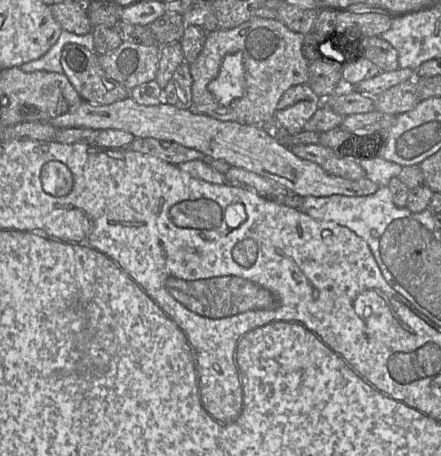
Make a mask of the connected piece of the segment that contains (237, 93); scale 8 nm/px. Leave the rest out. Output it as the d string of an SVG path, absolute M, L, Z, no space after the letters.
M239 54L224 58L218 75L208 83L207 89L222 105L228 105L243 96L244 67Z

